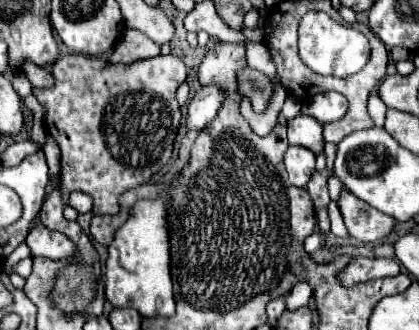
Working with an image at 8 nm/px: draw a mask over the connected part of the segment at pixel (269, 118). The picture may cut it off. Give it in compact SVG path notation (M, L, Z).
M277 89L265 113L253 113L253 109L245 101L241 103L241 113L257 135L269 135L277 123L277 115L279 115L285 99L287 99L287 93L281 93L281 89Z

